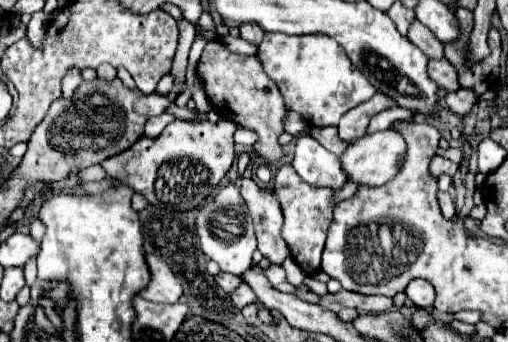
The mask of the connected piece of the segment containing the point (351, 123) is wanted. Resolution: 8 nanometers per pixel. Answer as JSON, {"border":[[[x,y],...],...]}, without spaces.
{"border":[[[377,92],[371,100],[359,104],[357,108],[351,108],[351,112],[347,112],[341,122],[339,122],[339,136],[347,142],[355,142],[365,134],[365,128],[371,120],[371,116],[375,116],[381,110],[387,108],[395,108],[399,104],[395,104],[395,100],[391,100],[389,96],[383,96],[383,92]]]}

